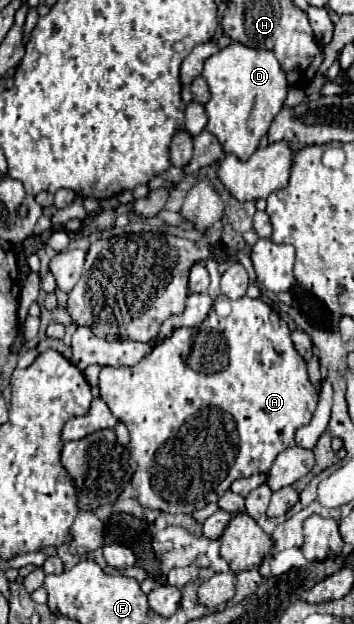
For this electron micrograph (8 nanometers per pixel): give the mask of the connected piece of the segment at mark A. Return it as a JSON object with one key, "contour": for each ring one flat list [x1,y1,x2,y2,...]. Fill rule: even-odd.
{"contour":[[225,294,215,298,209,316,199,326,175,328,173,334,169,338,165,338,159,346,155,346,153,352,147,354,137,366,129,366,129,368,125,368,125,366,123,368,105,366,105,368,101,368,99,390,101,390,101,398,107,402,113,416,119,418,131,434,131,444,129,444,131,446,131,458,137,462,137,470,131,478,131,482,137,490,135,498,145,508,161,510,161,512,169,512,169,514,191,514,193,510,203,508,209,502,219,500,225,494,225,490,229,490,233,480,245,478,245,476,251,476,251,474,269,472,269,468,271,468,273,460,277,458,277,454,281,450,287,450,287,448,295,446,295,430,309,424,309,420,311,420,311,416,317,408,317,400,319,400,317,388,307,378,307,364,297,354,297,350,291,342,291,330,277,316,277,312,271,306,267,306,265,302,261,302,259,298,253,300,249,296,243,296,243,298,237,298,237,300,231,300],[215,442,219,444,221,452,215,452]]}

